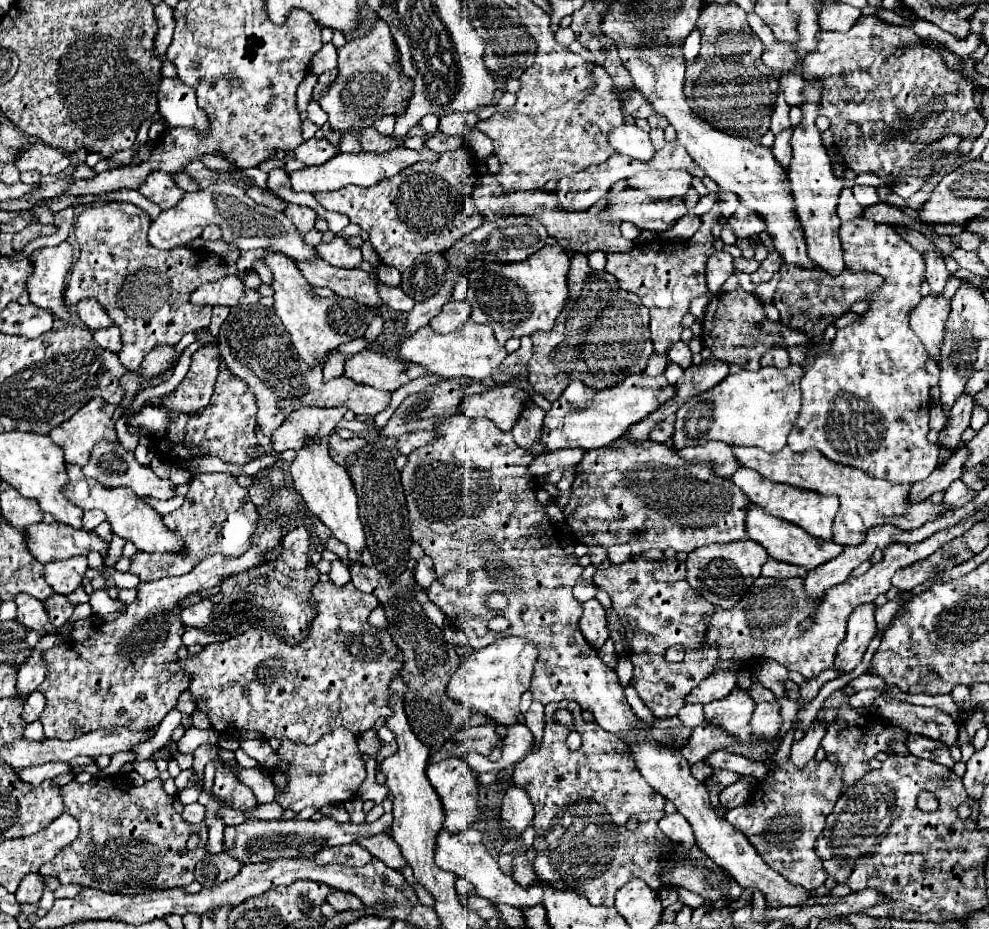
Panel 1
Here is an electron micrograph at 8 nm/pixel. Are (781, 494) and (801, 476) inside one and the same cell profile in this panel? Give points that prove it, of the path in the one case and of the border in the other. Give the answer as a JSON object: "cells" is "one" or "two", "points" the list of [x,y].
{"cells":"two","points":[[751,469],[755,469],[763,477],[777,483],[786,483],[787,485],[793,485],[793,487],[811,490],[812,492],[836,496]]}

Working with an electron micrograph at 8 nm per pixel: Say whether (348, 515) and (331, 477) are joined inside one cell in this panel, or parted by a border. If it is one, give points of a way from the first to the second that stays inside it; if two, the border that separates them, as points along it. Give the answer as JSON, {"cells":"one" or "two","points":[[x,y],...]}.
{"cells":"one","points":[[343,511]]}

